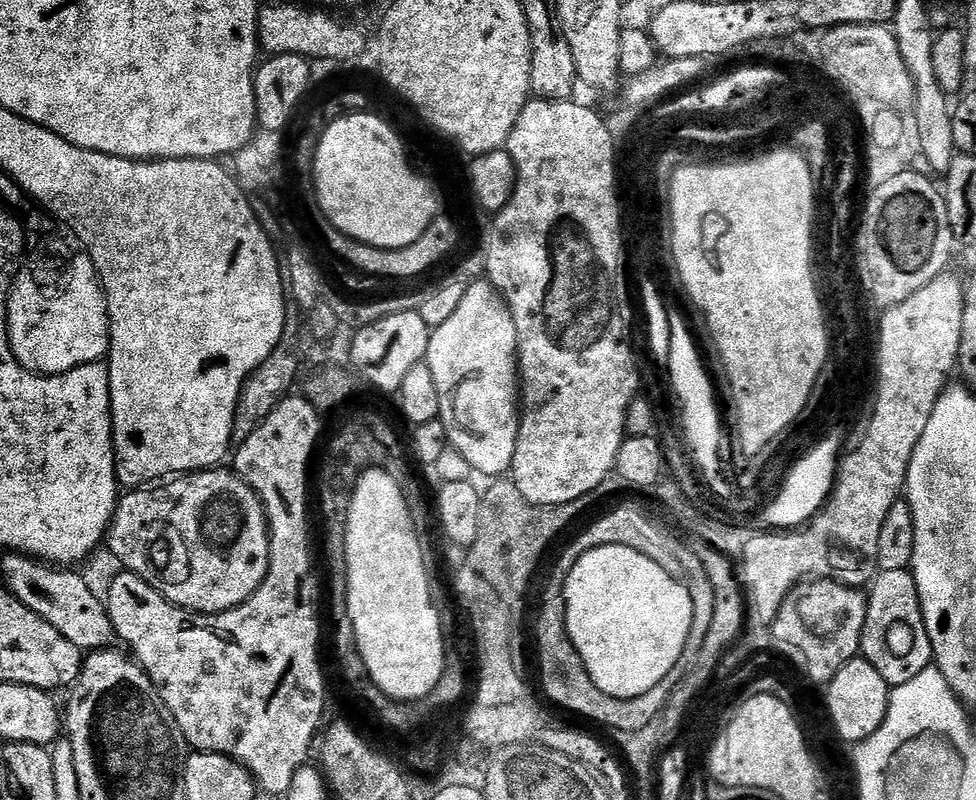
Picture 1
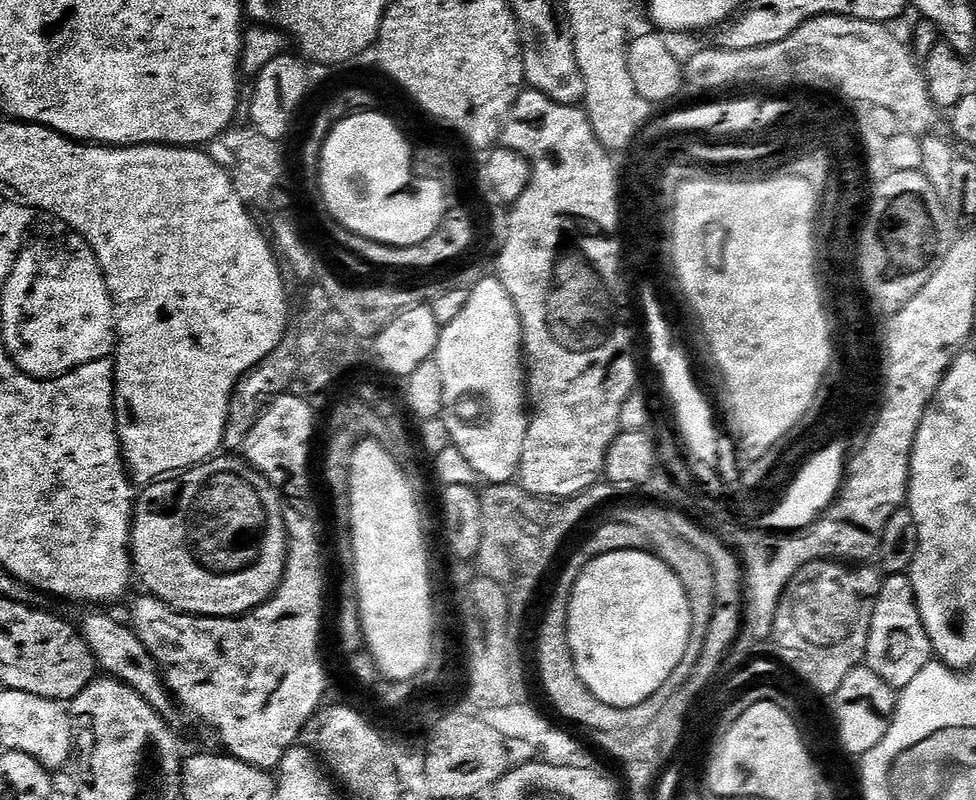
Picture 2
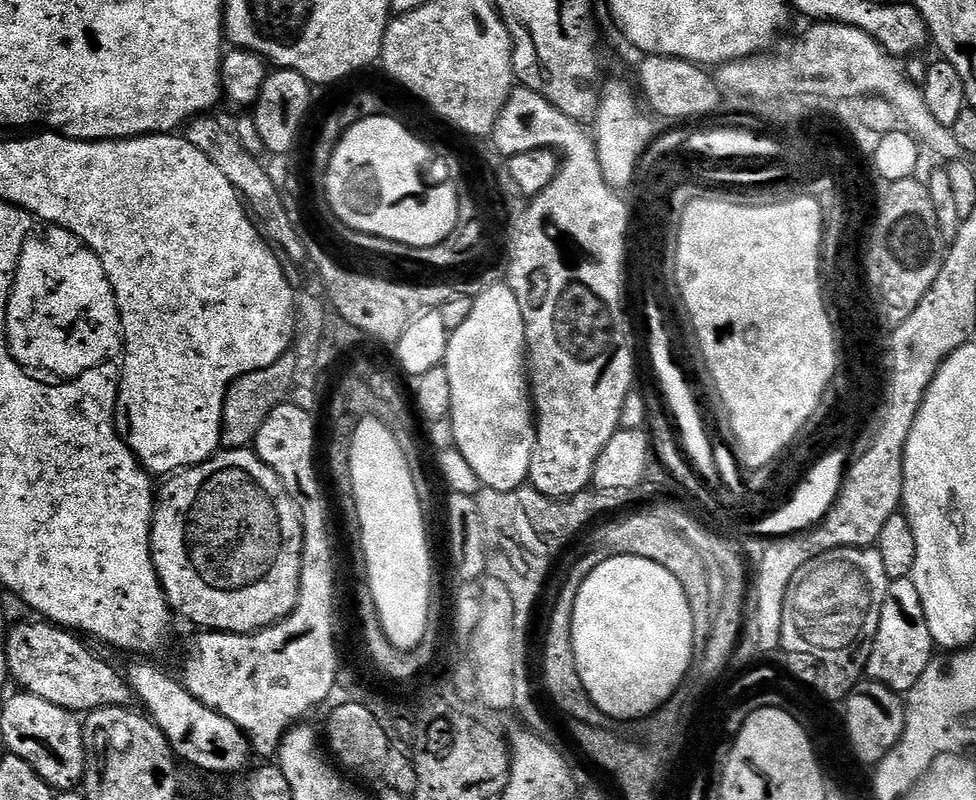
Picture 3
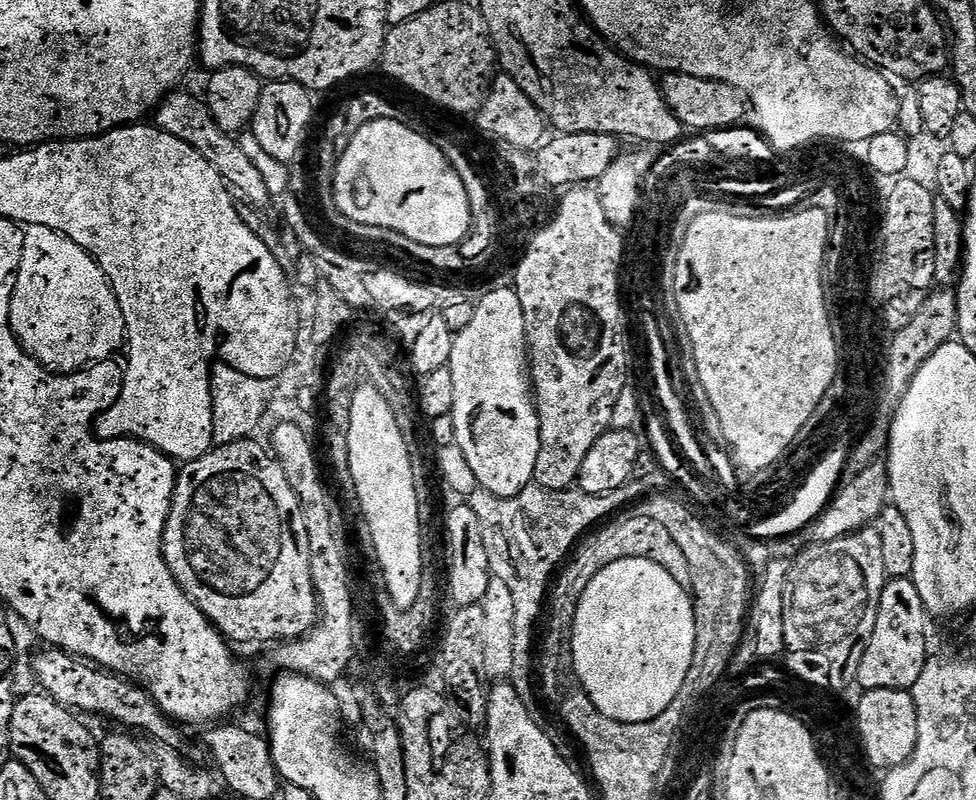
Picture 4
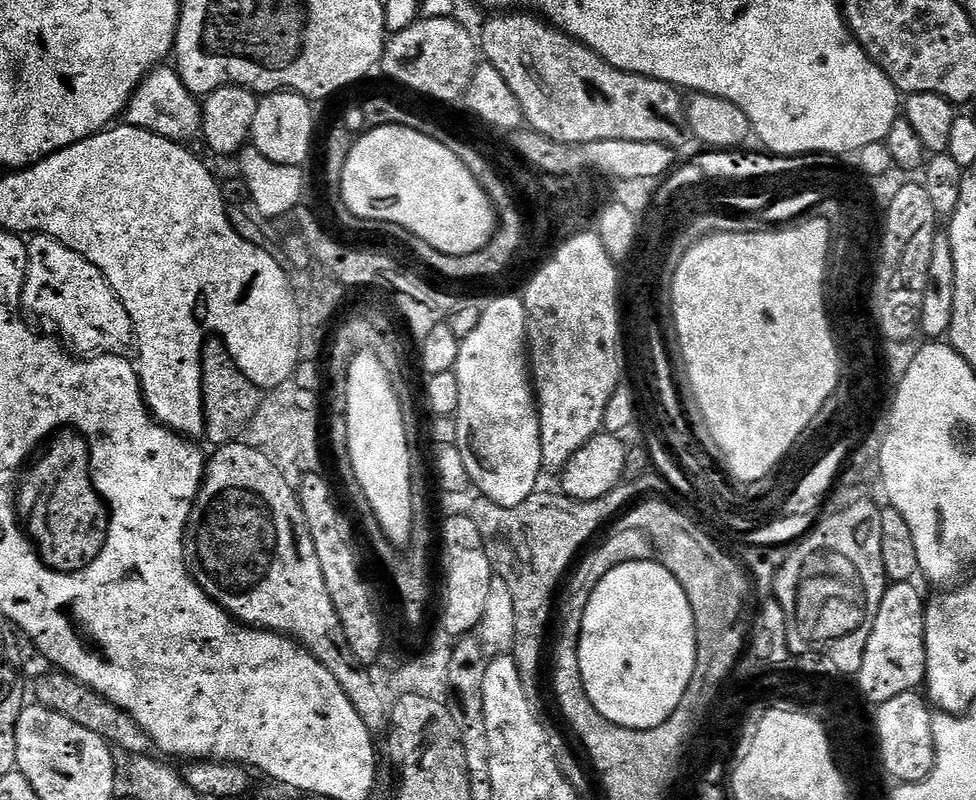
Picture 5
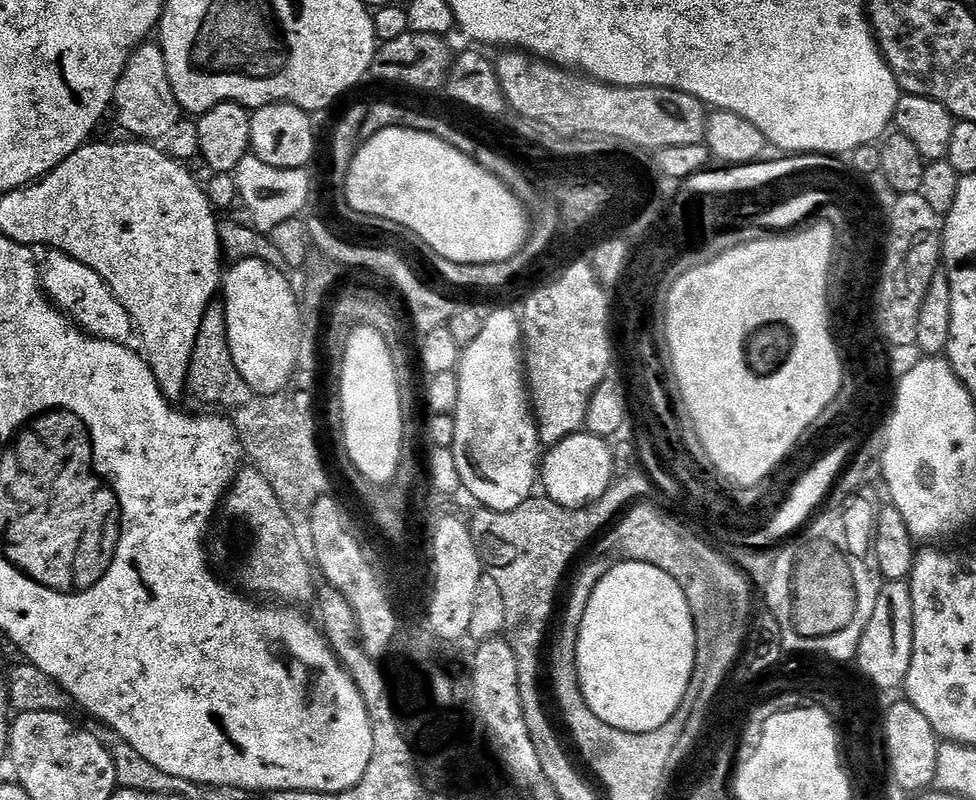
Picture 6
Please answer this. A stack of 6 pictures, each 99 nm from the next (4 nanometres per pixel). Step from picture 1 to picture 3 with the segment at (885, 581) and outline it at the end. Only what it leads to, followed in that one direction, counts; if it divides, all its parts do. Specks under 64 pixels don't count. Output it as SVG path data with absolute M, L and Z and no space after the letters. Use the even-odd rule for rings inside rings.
M911 578L891 581L882 602L878 634L874 638L874 646L868 659L867 675L875 683L884 684L897 694L907 694L916 687L933 658L934 645L930 626L926 626L922 598L918 598L914 582Z

